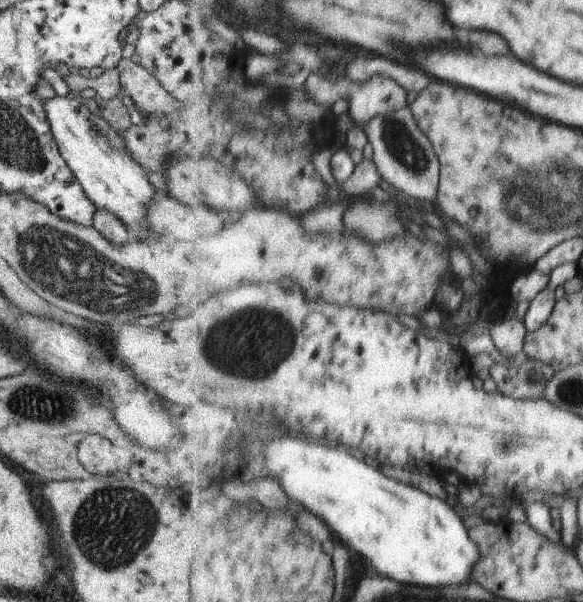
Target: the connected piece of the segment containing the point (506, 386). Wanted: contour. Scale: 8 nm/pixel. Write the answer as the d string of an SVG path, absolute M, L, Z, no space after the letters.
M533 359L522 363L520 368L498 363L492 370L500 390L517 399L545 398L546 387L555 373L552 365Z

